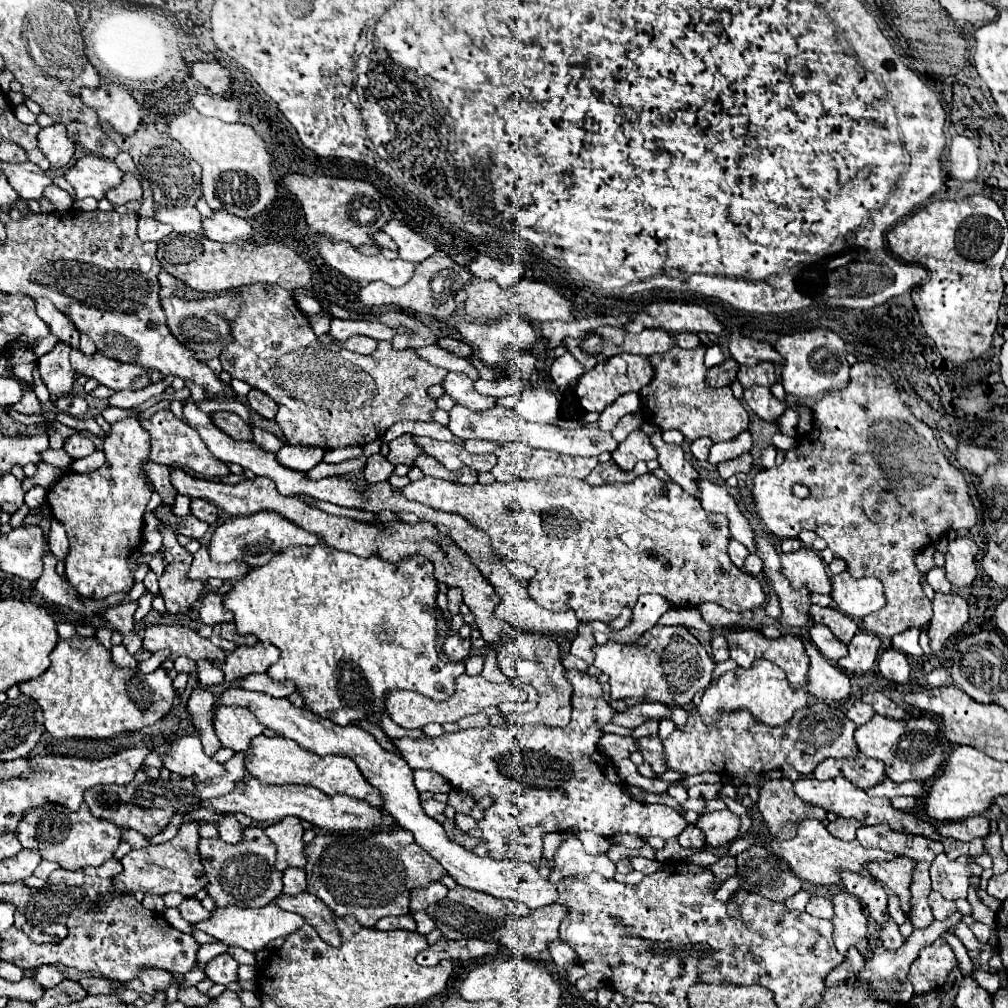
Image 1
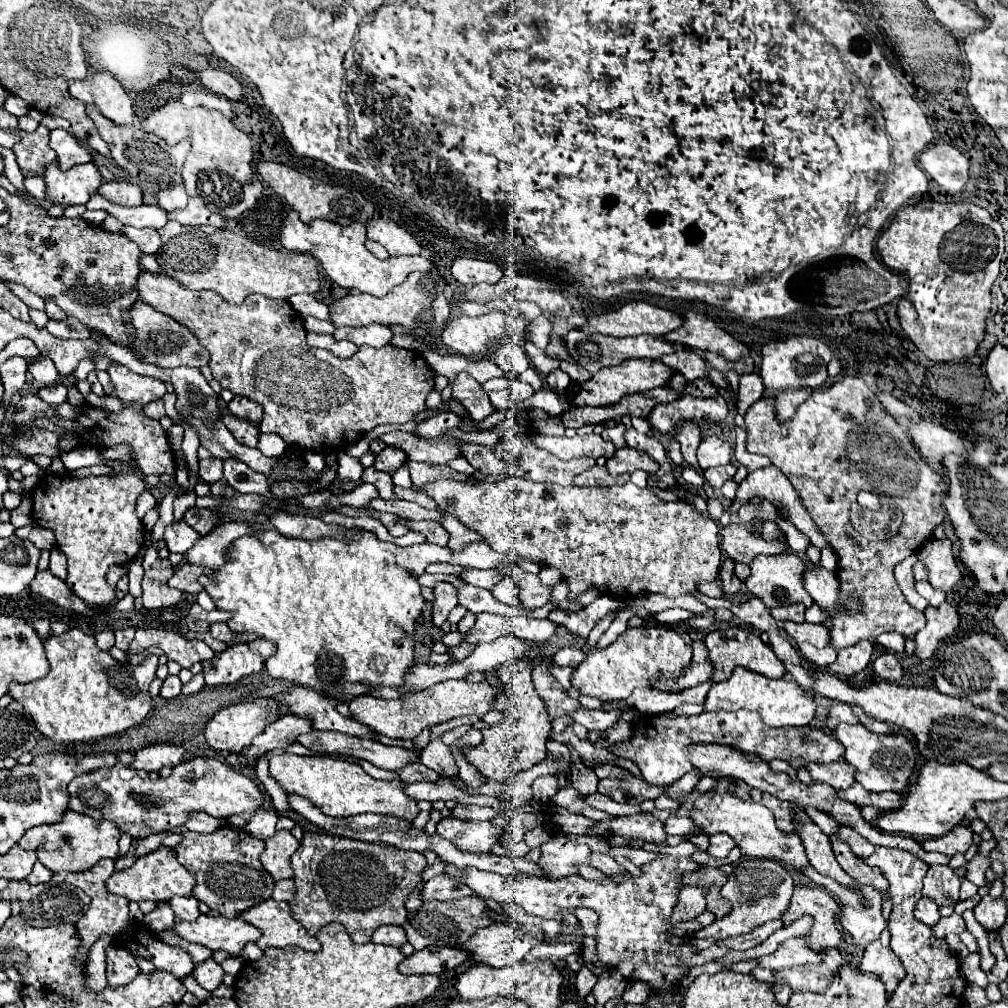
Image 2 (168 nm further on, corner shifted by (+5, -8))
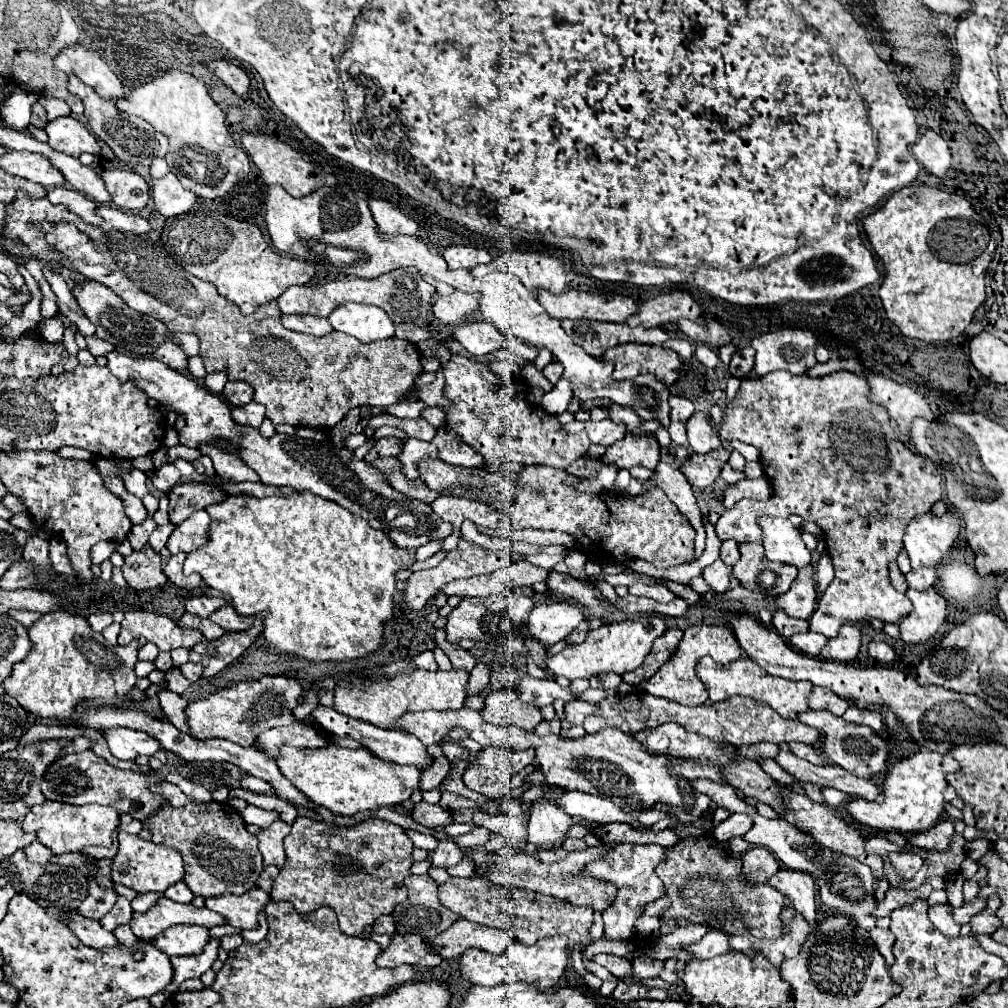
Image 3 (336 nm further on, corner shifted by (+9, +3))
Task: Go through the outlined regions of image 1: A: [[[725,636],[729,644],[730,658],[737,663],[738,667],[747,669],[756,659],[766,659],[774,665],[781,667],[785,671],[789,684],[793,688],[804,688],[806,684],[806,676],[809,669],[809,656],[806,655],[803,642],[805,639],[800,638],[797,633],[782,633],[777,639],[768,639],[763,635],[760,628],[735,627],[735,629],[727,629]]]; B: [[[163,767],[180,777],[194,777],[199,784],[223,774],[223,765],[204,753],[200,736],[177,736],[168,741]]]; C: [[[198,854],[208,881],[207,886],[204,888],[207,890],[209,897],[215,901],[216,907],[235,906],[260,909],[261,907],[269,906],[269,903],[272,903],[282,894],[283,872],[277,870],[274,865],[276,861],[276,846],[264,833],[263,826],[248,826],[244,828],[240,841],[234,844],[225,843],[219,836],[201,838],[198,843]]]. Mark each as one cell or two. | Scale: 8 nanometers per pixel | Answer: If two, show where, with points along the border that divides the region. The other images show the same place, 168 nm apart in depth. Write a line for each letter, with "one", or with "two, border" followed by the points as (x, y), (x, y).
A: one
B: one
C: one

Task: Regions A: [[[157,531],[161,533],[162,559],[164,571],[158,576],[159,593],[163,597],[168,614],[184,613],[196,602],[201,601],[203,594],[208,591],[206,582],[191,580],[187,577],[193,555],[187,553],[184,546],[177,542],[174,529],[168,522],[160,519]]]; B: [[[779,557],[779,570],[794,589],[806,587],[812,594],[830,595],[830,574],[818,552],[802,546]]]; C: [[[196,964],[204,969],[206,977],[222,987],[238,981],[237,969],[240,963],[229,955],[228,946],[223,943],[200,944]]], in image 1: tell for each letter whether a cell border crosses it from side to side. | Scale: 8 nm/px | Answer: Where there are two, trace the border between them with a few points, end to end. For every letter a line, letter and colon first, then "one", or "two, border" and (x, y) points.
A: one
B: one
C: two, border (227, 952), (225, 951), (213, 956), (204, 965), (204, 968)

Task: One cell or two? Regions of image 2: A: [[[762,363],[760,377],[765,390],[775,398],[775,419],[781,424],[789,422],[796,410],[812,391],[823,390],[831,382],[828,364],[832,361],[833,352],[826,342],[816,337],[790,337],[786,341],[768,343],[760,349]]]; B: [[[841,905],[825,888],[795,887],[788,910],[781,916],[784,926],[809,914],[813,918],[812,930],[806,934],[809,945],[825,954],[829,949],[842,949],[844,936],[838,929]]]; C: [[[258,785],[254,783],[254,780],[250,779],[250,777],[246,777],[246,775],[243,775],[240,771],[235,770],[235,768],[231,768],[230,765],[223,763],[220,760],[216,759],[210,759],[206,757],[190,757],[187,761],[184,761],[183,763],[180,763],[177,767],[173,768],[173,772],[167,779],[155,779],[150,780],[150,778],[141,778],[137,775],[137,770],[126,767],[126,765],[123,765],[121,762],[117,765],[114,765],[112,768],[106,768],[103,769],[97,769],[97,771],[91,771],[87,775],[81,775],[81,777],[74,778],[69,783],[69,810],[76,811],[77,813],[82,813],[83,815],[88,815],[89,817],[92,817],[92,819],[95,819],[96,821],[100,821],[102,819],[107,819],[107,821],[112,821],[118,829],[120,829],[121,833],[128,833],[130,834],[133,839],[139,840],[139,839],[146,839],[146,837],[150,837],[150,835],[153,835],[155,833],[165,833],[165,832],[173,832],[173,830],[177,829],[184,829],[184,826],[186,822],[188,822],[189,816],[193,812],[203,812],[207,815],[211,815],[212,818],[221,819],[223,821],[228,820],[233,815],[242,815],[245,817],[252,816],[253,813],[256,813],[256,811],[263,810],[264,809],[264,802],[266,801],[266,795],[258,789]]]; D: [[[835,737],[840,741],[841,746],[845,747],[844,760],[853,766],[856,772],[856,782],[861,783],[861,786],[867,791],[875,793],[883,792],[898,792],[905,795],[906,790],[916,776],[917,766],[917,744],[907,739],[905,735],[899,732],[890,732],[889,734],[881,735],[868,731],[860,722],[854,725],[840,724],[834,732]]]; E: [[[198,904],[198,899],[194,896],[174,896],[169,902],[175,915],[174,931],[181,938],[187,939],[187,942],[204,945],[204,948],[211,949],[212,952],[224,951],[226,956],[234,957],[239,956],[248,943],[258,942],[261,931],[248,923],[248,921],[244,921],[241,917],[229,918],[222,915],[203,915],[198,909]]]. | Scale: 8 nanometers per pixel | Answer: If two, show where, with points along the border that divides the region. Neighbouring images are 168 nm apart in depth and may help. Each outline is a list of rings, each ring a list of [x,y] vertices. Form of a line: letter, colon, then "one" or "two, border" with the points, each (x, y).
A: two, border (811, 391), (809, 389), (784, 389), (774, 395)
B: one
C: one
D: one
E: two, border (200, 913), (193, 921), (175, 920)

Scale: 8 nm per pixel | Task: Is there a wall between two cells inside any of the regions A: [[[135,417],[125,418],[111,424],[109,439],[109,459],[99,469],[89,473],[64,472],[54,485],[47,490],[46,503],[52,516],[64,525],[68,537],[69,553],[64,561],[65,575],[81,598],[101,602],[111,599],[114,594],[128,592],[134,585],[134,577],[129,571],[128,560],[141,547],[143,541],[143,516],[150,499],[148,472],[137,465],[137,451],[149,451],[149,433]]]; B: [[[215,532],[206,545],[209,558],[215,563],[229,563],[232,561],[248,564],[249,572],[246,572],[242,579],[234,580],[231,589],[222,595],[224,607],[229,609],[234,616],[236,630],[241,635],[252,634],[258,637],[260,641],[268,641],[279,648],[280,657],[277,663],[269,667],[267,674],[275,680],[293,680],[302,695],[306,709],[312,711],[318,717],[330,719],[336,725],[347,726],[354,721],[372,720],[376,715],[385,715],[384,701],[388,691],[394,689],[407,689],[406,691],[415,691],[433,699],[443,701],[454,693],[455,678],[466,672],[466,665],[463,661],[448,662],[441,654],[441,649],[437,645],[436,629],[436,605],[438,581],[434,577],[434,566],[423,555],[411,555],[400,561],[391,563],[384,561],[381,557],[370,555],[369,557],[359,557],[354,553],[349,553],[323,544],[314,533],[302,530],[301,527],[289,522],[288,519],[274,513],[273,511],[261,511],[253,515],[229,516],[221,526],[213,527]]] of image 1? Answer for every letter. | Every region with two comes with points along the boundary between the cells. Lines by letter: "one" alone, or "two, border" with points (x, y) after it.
A: one
B: two, border (320, 542), (311, 545), (286, 546), (277, 551), (264, 564), (250, 568)

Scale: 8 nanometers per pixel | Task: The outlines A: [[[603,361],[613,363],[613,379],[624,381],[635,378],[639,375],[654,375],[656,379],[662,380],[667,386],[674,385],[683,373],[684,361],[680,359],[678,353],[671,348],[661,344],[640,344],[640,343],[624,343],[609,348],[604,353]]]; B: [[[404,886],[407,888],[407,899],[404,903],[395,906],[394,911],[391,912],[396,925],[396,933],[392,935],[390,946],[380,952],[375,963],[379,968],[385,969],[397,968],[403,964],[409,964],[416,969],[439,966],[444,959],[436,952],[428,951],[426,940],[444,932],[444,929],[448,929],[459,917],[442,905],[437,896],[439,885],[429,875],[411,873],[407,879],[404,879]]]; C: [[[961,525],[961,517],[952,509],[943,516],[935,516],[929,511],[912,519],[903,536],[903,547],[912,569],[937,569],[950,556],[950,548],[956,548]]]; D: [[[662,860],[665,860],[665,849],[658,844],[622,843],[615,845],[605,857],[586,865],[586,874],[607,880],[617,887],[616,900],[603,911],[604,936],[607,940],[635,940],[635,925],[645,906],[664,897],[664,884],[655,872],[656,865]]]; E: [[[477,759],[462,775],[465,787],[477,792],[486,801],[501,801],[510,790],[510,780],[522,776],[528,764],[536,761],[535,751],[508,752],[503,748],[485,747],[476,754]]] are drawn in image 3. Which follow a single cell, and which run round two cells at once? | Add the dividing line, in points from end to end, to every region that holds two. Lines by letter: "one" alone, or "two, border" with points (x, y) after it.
A: one
B: two, border (396, 932), (415, 932), (425, 940)
C: one
D: one
E: one

